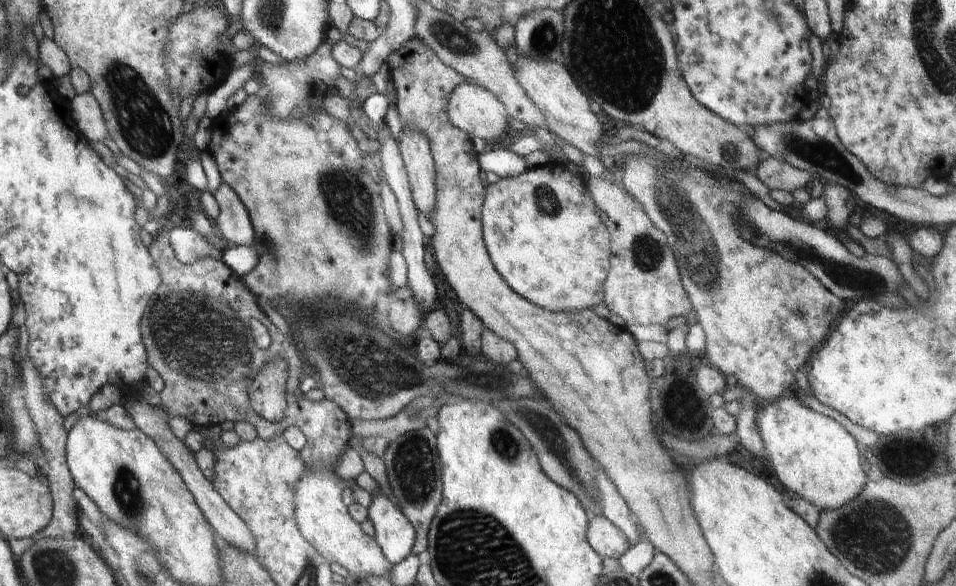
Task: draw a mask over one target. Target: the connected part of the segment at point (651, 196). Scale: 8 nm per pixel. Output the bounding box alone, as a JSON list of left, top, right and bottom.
[620,147,849,403]

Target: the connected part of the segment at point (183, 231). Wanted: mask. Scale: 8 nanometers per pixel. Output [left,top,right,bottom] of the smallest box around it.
[166,227,222,263]

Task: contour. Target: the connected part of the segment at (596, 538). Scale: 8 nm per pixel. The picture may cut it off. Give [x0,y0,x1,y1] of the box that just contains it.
[587,516,632,559]

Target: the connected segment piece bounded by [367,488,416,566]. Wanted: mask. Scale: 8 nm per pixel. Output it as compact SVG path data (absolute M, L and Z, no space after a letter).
M382 489L371 494L368 517L376 535L373 540L380 546L383 556L394 566L411 554L415 531L404 513L396 509L394 500Z

